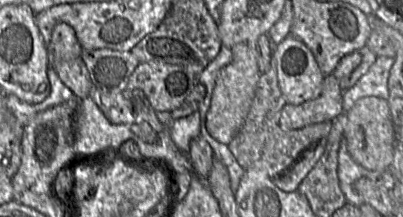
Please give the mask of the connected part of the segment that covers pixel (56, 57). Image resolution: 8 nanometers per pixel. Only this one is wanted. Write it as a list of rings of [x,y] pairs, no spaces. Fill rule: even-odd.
[[[62,22],[53,28],[47,49],[55,70],[56,62],[80,58],[83,50],[73,28]]]

